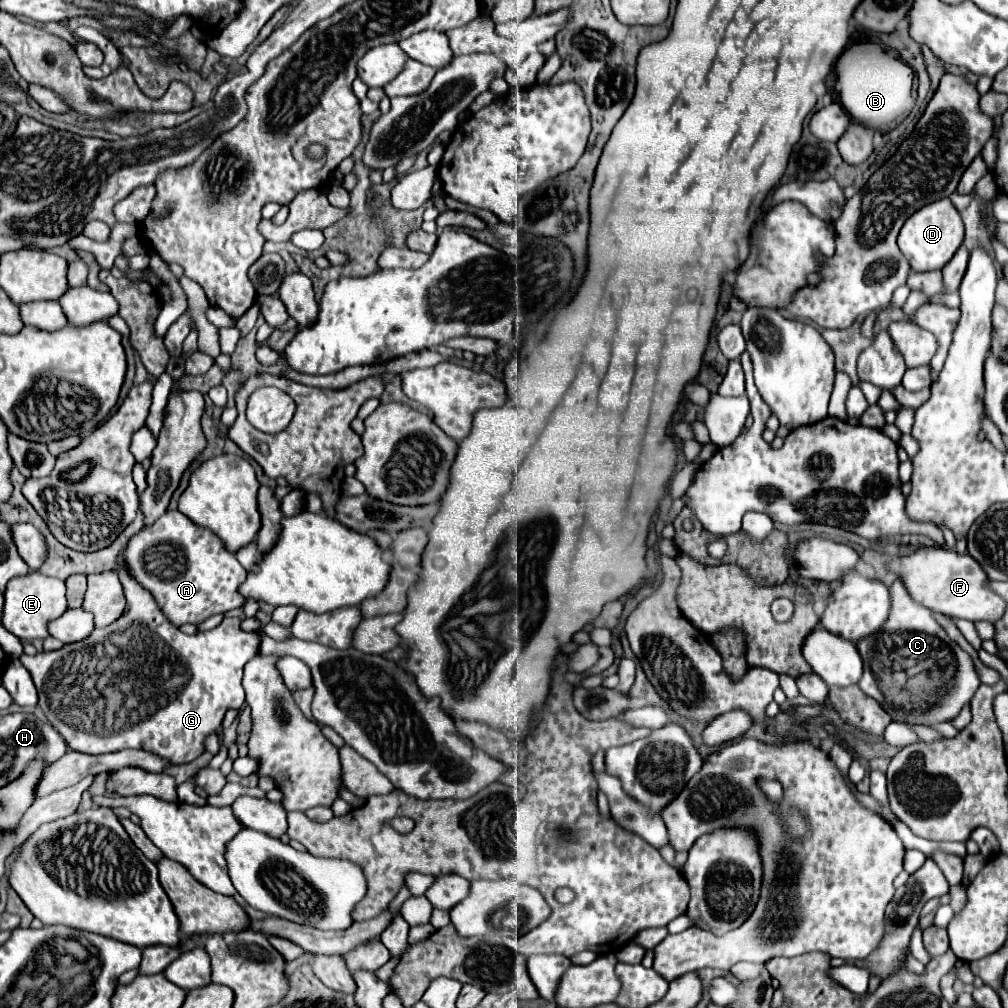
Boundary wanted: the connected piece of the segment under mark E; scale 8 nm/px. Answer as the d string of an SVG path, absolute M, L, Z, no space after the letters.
M26 574L20 578L14 578L4 592L4 612L2 612L2 626L14 634L16 638L24 642L32 640L46 640L50 638L48 624L62 616L62 612L68 610L66 604L66 586L62 580L48 578L42 574Z

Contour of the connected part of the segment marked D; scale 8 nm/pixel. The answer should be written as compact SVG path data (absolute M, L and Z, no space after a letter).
M944 198L940 202L926 204L904 222L898 236L898 248L914 272L930 272L930 270L942 270L956 254L962 240L964 240L962 218L958 210L952 206L952 202Z

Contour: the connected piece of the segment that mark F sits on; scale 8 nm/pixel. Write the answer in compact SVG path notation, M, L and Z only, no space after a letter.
M940 546L920 548L910 556L894 560L890 564L890 570L896 572L900 580L904 580L904 586L908 588L910 596L922 606L930 608L932 612L942 612L946 616L964 618L970 622L986 620L992 624L1004 616L1006 600L996 592L992 592L988 574L968 554L962 556L954 550L940 548Z

